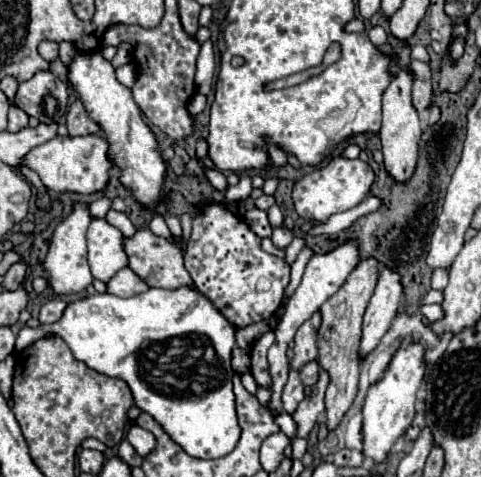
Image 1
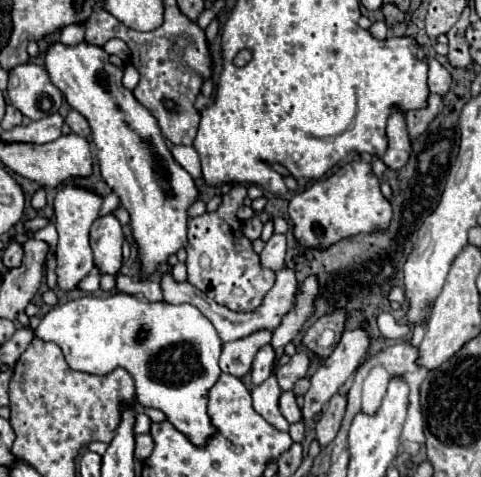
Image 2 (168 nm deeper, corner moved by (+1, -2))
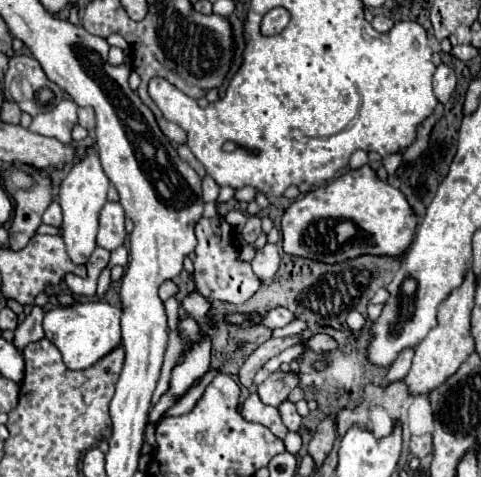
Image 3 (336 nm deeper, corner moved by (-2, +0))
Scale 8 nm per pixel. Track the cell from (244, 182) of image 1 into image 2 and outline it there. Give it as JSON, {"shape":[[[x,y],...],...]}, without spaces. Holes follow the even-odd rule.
{"shape":[[[235,184],[229,194],[223,196],[221,206],[215,212],[205,212],[189,220],[187,234],[187,268],[189,282],[217,304],[235,312],[253,312],[263,304],[265,294],[275,284],[275,272],[261,266],[259,254],[255,254],[251,240],[243,234],[237,218],[237,208],[247,198],[247,188]]]}

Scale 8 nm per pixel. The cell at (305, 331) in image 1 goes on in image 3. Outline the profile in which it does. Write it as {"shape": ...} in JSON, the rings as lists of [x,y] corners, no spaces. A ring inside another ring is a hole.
{"shape":[[[274,372],[268,380],[258,386],[258,396],[268,406],[280,406],[288,394],[298,386],[298,376],[294,372]]]}

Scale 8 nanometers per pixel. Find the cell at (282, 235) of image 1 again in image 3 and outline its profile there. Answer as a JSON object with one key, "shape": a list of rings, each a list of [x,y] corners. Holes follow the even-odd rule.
{"shape":[[[266,244],[264,248],[256,250],[256,256],[254,256],[254,260],[252,260],[250,264],[252,264],[254,274],[256,274],[260,280],[272,278],[272,276],[276,274],[278,266],[280,266],[280,256],[278,256],[276,244]]]}

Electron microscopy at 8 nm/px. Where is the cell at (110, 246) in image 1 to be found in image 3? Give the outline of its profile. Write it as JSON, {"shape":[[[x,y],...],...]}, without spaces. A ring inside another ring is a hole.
{"shape":[[[106,202],[100,212],[100,228],[98,228],[98,246],[106,250],[114,250],[122,246],[126,238],[124,230],[124,208],[118,202]]]}

